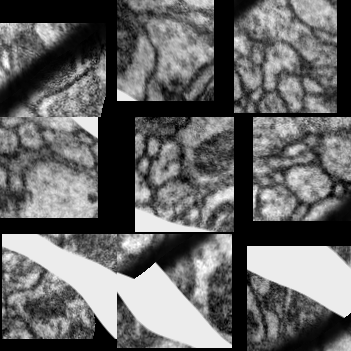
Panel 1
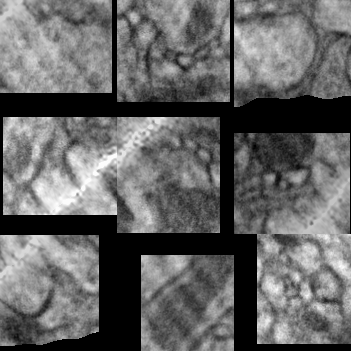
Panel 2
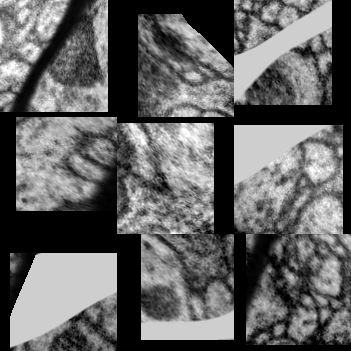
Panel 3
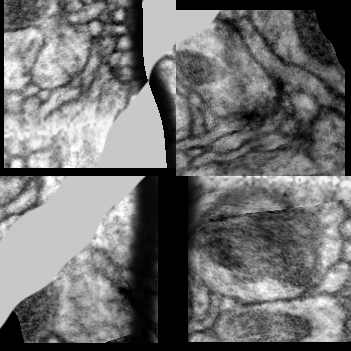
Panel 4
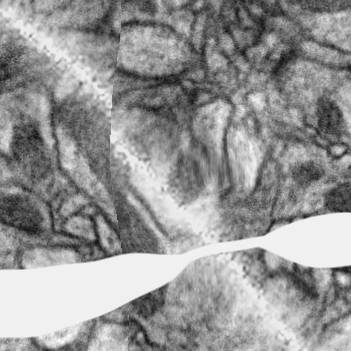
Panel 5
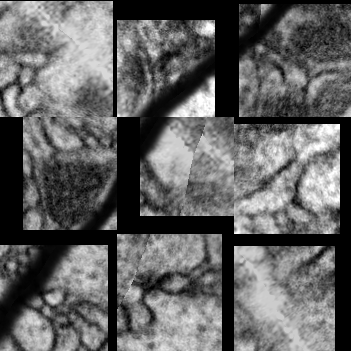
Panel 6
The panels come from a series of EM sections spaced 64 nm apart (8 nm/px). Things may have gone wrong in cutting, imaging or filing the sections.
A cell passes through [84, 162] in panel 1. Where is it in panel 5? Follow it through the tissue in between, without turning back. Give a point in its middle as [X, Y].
[80, 227]

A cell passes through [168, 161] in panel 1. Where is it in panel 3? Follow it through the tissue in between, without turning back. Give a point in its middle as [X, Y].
[288, 17]

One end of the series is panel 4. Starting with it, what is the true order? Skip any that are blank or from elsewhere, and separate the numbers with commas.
4, 5, 2, 6, 3, 1

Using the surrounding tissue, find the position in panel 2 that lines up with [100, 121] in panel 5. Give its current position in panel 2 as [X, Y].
[185, 213]

